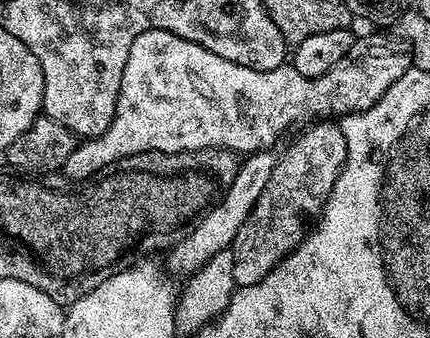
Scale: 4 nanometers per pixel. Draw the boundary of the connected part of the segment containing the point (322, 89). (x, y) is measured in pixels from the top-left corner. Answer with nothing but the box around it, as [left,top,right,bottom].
[62,28,414,182]

